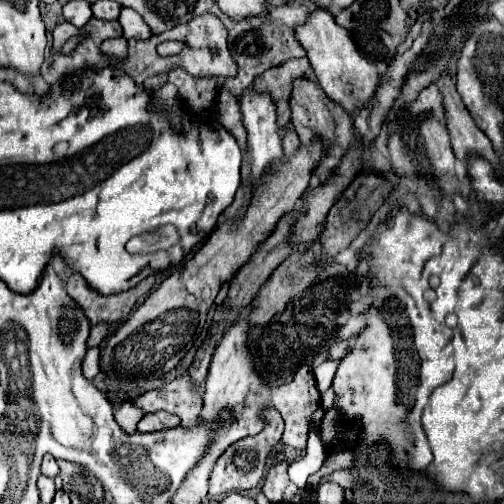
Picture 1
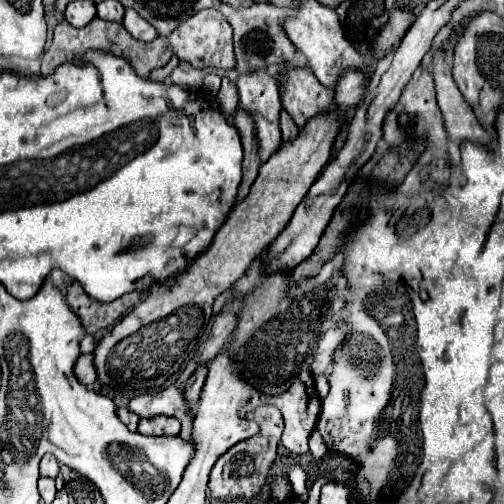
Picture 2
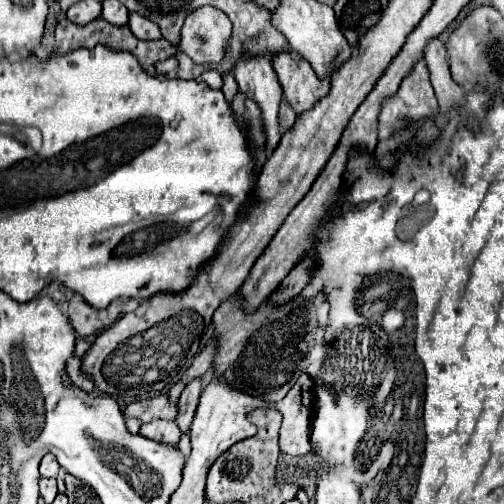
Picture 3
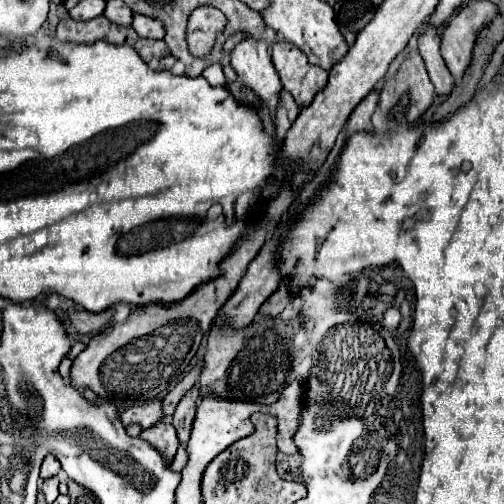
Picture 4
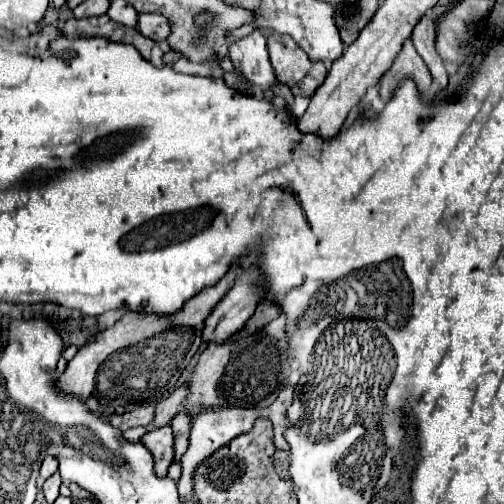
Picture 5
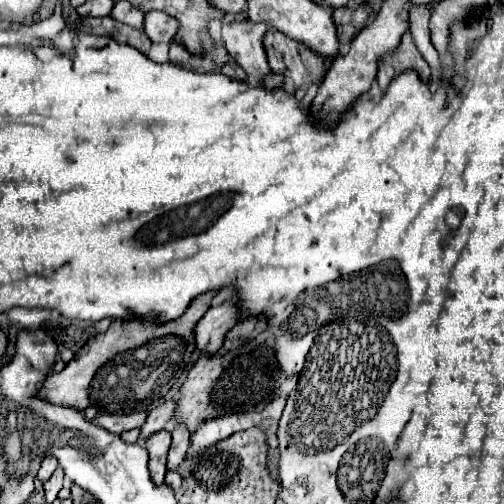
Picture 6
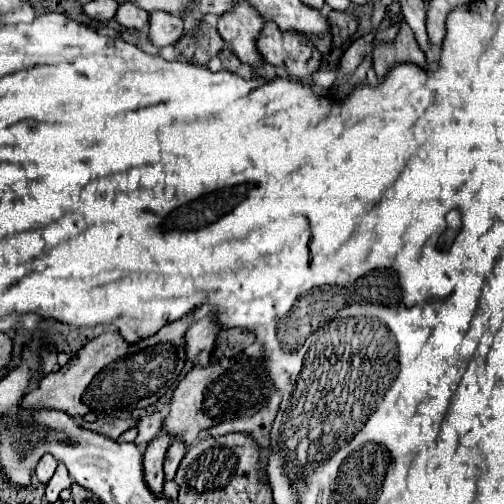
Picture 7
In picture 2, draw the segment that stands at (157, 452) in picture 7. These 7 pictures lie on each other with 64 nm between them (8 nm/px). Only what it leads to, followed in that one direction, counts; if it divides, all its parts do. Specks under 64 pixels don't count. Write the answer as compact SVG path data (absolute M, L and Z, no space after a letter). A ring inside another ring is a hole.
M152 416L152 418L142 418L138 424L140 434L148 436L160 436L160 434L178 434L180 432L180 420L174 416Z

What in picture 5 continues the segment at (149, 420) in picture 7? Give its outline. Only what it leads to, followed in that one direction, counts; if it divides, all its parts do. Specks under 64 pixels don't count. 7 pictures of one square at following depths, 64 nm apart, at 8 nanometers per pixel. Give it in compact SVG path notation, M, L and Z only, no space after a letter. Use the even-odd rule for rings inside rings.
M182 384L180 388L176 388L168 398L164 398L158 406L156 406L156 418L154 422L146 428L146 430L154 430L158 426L166 426L178 412L178 406L186 400L188 396L188 384Z

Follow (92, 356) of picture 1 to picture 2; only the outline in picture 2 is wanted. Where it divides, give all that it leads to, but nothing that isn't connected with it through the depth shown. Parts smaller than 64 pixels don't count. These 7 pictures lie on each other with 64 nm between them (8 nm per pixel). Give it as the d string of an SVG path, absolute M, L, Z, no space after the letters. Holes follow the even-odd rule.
M82 354L74 366L74 374L76 378L90 386L94 380L96 380L96 368L94 368L94 362L92 362L92 354Z

